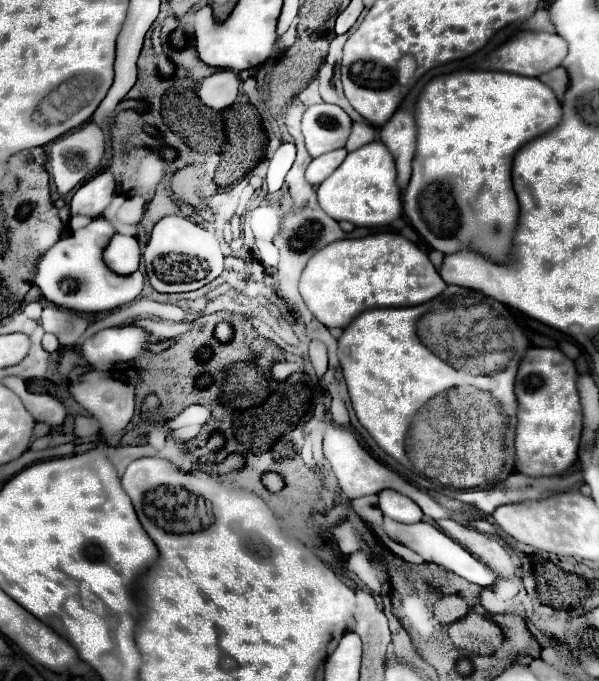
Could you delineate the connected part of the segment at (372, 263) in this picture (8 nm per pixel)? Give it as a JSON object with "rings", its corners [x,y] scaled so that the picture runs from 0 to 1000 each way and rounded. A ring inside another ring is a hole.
{"rings":[[[636,341],[596,352],[563,352],[513,385],[499,429],[523,464],[546,482],[579,482],[593,464],[619,452],[696,449],[733,435],[746,417],[689,355],[669,344]]]}

